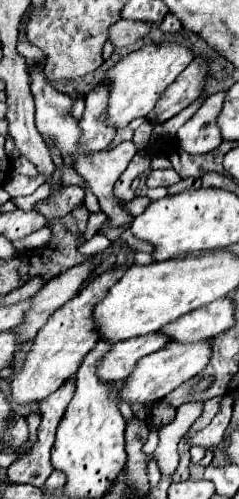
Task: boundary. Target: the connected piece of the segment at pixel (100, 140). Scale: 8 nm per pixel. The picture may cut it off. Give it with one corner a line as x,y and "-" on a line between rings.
109,82
97,84
85,98
85,114
79,120
83,130
83,150
97,152
105,150
115,138
117,128
107,124
107,102
109,102

